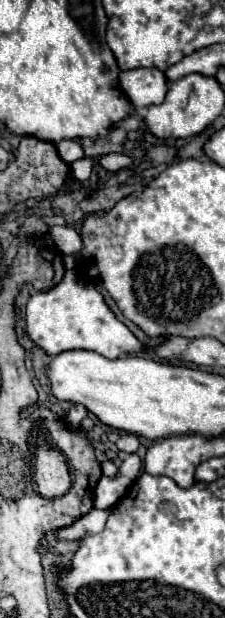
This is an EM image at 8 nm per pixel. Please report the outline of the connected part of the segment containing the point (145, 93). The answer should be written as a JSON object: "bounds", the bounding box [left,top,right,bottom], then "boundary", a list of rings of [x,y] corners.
{"bounds":[119,68,167,108],"boundary":[[[137,68],[119,74],[119,90],[133,108],[161,104],[167,94],[167,78],[157,68]]]}

